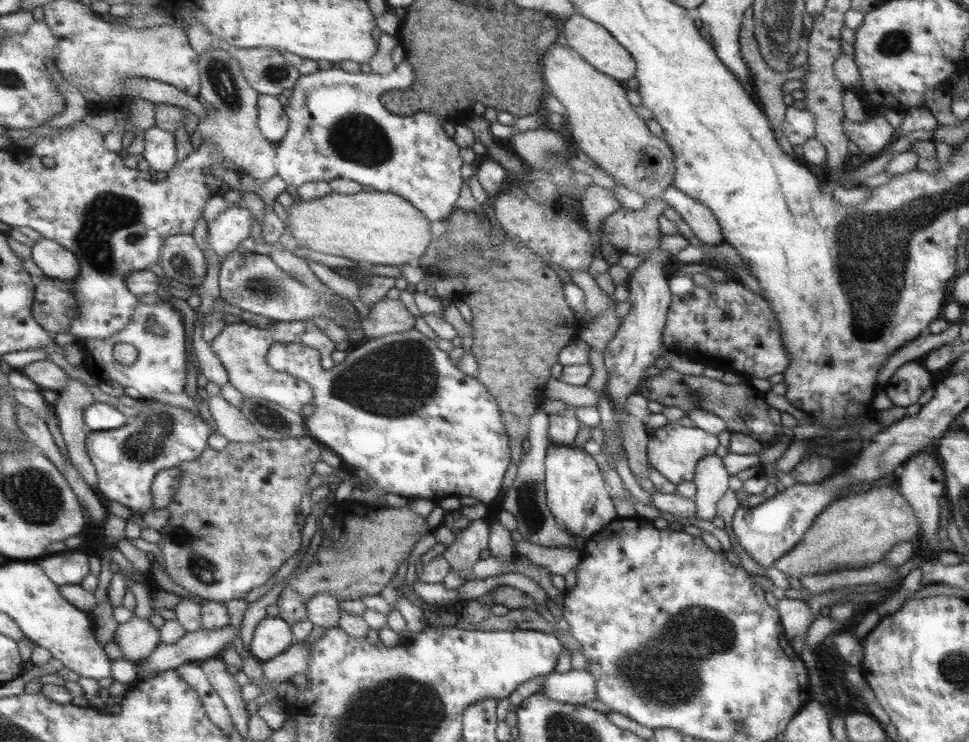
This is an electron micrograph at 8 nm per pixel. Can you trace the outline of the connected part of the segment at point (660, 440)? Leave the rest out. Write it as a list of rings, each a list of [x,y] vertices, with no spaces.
[[[667,422],[662,427],[649,431],[650,435],[646,444],[648,463],[661,476],[679,484],[694,477],[695,463],[704,456],[713,455],[715,448],[719,446],[718,438],[711,433],[695,426],[681,426],[675,422]]]

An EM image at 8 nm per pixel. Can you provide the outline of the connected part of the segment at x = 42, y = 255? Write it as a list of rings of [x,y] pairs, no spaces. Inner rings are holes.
[[[40,238],[31,247],[31,260],[42,270],[44,276],[71,282],[78,277],[79,261],[69,250],[51,240]]]

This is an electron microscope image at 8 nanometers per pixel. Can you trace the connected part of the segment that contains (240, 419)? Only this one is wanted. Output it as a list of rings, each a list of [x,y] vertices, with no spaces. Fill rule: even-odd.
[[[221,395],[209,397],[207,406],[217,426],[217,432],[228,442],[253,444],[260,436],[242,412],[227,403]]]

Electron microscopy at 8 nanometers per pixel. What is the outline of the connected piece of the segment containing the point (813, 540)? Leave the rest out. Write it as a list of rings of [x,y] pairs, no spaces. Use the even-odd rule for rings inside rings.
[[[896,483],[875,486],[859,493],[851,493],[844,498],[831,501],[812,520],[811,526],[805,531],[801,540],[781,558],[773,561],[773,566],[784,575],[790,574],[799,578],[800,574],[823,574],[833,571],[843,571],[844,569],[861,569],[873,562],[879,562],[886,552],[895,549],[899,542],[912,541],[919,536],[920,524],[917,515],[911,505],[904,499],[898,491]]]

